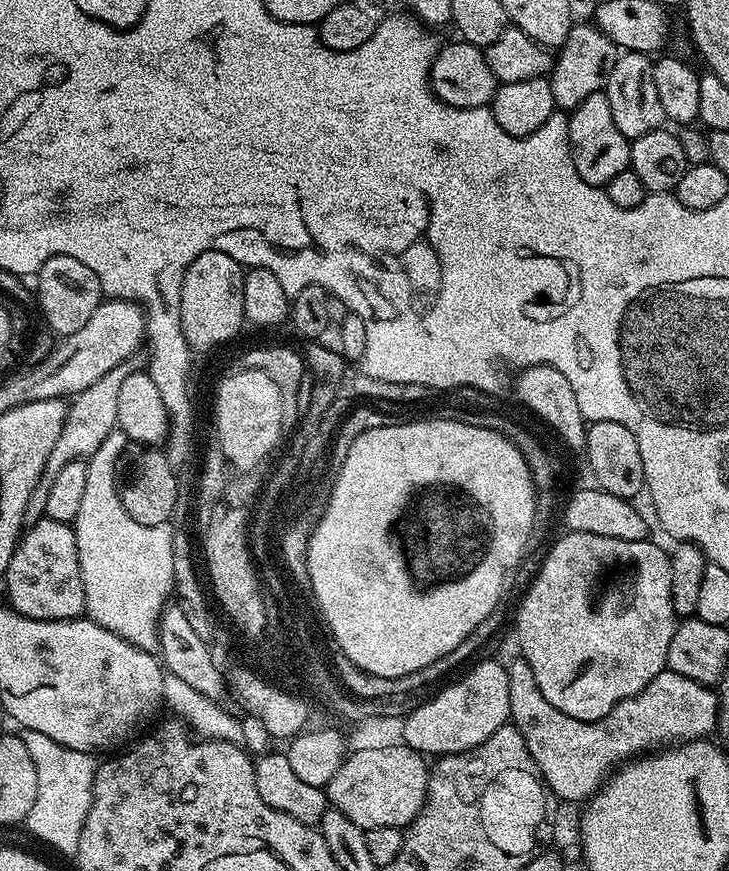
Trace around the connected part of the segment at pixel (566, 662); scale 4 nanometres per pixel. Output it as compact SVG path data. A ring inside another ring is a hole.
M604 537L604 556L636 560L636 596L632 596L632 608L628 608L628 612L616 608L616 604L604 604L604 624L540 624L540 681L537 686L546 702L562 715L589 722L604 720L614 706L637 696L659 672L664 671L660 660L668 662L668 647L678 623L668 586L668 568L673 557L664 553L653 540L622 541L616 537Z

